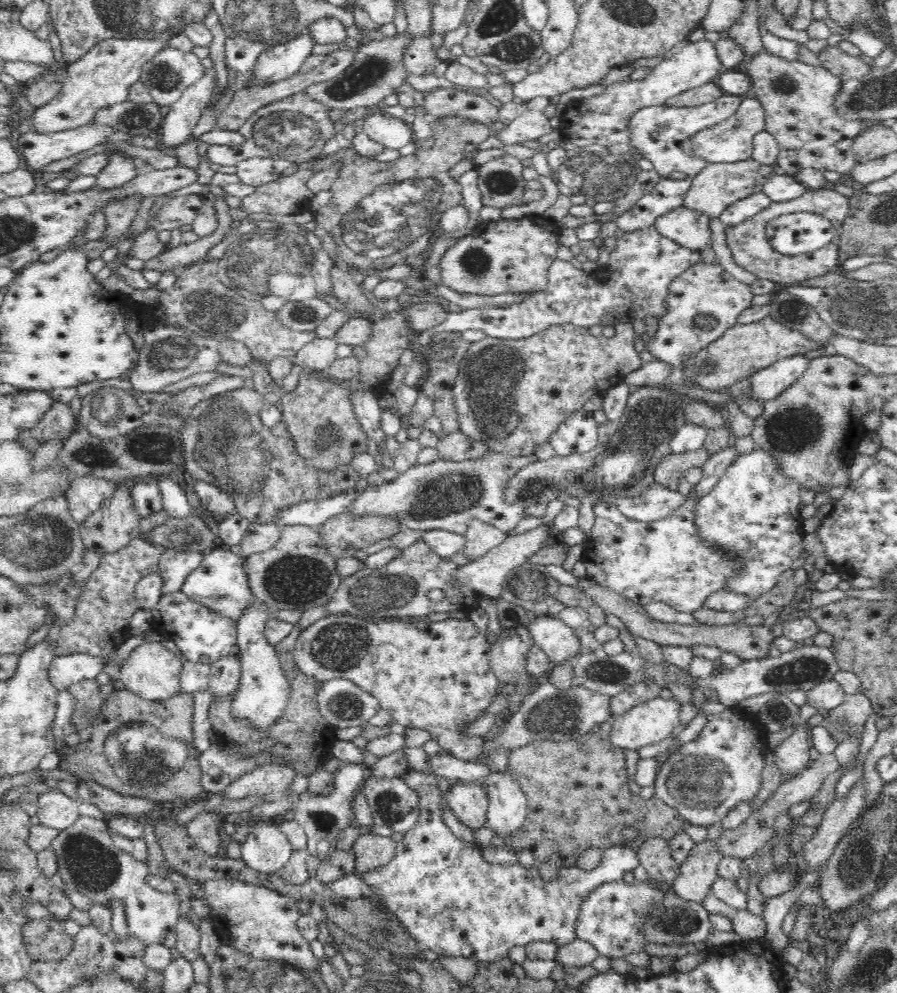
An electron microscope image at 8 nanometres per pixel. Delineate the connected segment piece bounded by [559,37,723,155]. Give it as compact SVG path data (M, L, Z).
M705 37L696 42L686 42L680 52L663 59L652 68L646 78L614 82L598 95L570 100L562 113L559 113L562 138L570 146L583 147L594 143L608 147L612 154L638 154L635 148L629 146L627 130L627 120L633 112L650 105L664 105L668 98L676 96L679 92L715 82L722 71L722 61L718 56L716 43Z

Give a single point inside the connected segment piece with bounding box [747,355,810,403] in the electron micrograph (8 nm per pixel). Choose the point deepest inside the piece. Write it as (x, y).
(768, 383)

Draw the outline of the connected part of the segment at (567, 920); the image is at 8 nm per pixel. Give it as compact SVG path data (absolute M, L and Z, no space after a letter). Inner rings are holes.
M410 769L406 772L405 779L420 796L419 817L414 826L404 833L404 838L395 844L394 858L380 870L368 872L360 878L363 884L370 885L372 892L386 901L388 909L406 925L413 938L420 940L440 956L463 956L476 961L492 962L508 957L508 952L513 947L525 947L536 940L554 942L559 948L565 946L576 940L574 923L585 896L593 888L598 888L598 885L622 881L624 872L639 865L635 849L622 844L606 848L594 868L582 870L576 864L568 868L558 867L556 879L549 882L541 878L538 864L530 868L518 862L494 866L482 858L478 845L456 837L444 823L442 801L445 798L435 774Z

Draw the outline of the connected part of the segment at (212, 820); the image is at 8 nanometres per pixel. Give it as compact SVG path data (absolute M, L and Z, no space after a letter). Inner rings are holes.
M207 812L198 813L185 825L187 835L196 843L196 846L207 855L219 855L219 849L225 842L222 830L222 818Z

